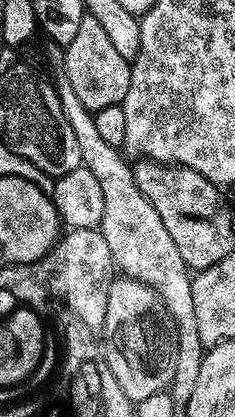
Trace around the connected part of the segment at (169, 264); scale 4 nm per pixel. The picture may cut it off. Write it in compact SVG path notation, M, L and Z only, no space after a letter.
M70 83L60 84L56 88L58 99L79 143L81 162L92 176L96 177L100 189L103 190L104 214L98 228L107 241L108 250L112 252L115 267L123 275L136 278L153 287L161 295L170 315L176 320L178 352L172 393L175 399L188 399L192 396L192 388L196 388L196 379L200 376L200 364L204 353L200 332L196 328L196 308L192 308L191 271L184 264L184 258L173 243L172 236L169 236L163 220L136 187L133 167L128 162L126 164L122 152L117 147L105 143L105 139L101 138L93 113L84 108L84 104L77 99Z

